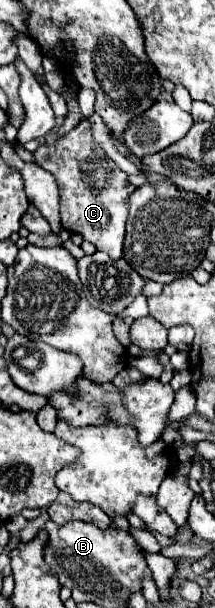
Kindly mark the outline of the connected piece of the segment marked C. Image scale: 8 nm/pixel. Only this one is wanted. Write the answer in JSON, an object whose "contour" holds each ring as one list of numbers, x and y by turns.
{"contour":[[83,119,55,145,41,145,33,153,33,157,37,165,53,173,57,179,63,227,71,233,81,233,85,241,91,241,97,247,97,251,105,251,113,259,121,259,129,195,135,191,135,187,127,181,127,175,121,169,117,169,107,159,107,155,95,145,89,121]]}

